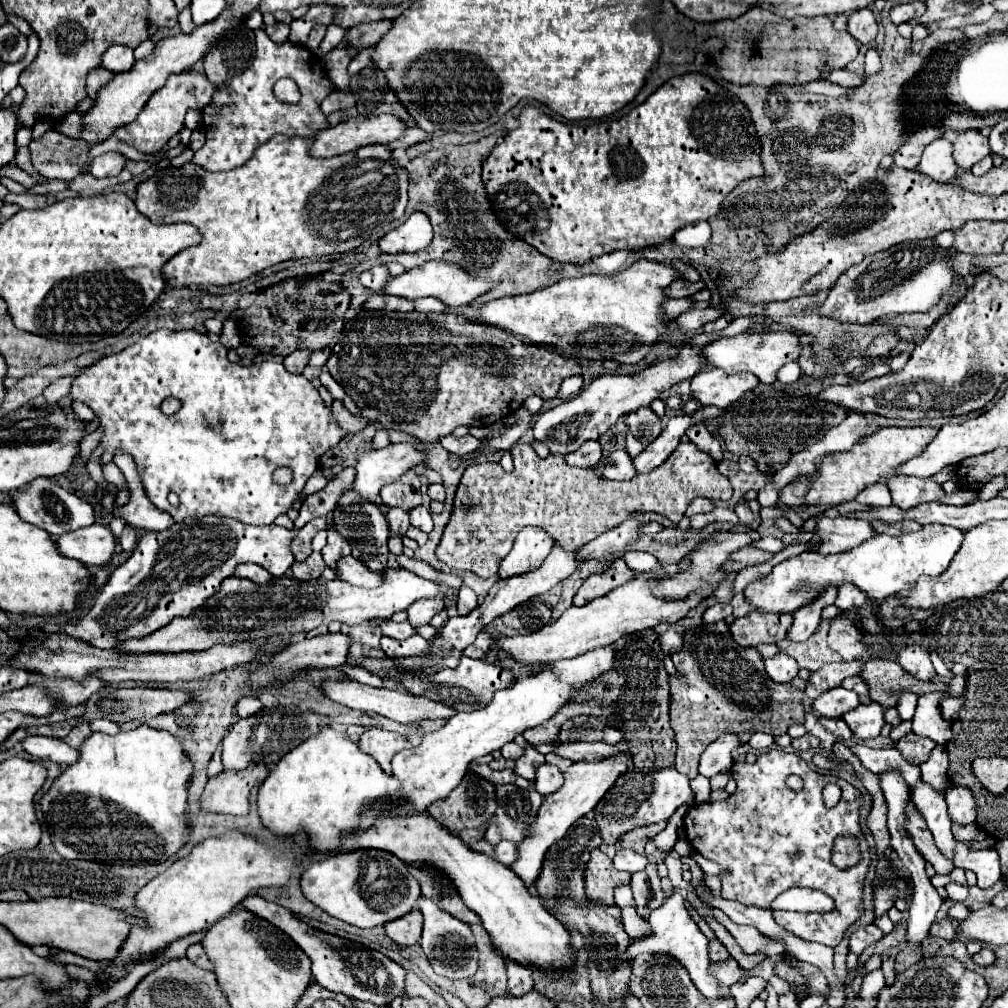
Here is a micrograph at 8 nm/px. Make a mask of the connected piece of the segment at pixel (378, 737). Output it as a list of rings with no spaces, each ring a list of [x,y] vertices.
[[[366,729],[358,741],[358,747],[372,755],[380,767],[390,773],[390,759],[402,751],[402,749],[408,749],[410,747],[410,741],[398,733],[392,733],[392,731],[382,731],[382,729]]]

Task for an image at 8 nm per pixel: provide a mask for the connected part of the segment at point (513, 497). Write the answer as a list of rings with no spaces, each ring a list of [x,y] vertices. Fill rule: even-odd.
[[[518,443],[512,473],[504,473],[500,463],[474,463],[466,467],[454,497],[454,509],[436,547],[436,559],[450,569],[468,569],[480,577],[494,577],[498,561],[510,553],[514,537],[528,525],[542,527],[558,545],[574,549],[590,543],[638,511],[662,513],[678,523],[694,497],[708,497],[712,501],[728,501],[732,497],[730,481],[718,473],[716,461],[694,443],[680,443],[660,467],[638,473],[624,483],[604,481],[596,467],[570,467],[562,455],[542,459],[530,445]]]

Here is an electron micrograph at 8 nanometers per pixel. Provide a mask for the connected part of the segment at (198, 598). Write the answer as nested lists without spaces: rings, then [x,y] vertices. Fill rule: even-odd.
[[[214,515],[202,517],[198,521],[188,519],[182,523],[174,523],[168,531],[144,533],[132,557],[124,565],[112,571],[108,583],[96,595],[92,609],[76,625],[66,623],[64,631],[78,639],[90,641],[94,647],[100,647],[100,649],[110,649],[118,641],[154,633],[156,629],[168,625],[174,617],[188,617],[196,607],[202,607],[204,601],[218,591],[220,583],[226,577],[230,577],[234,573],[234,567],[240,563],[258,563],[264,569],[268,569],[274,577],[282,577],[294,563],[294,555],[288,549],[294,535],[296,535],[294,531],[288,531],[276,523],[254,527],[238,521],[226,523],[226,519],[220,519]]]

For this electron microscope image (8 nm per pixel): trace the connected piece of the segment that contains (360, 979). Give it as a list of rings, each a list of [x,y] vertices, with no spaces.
[[[260,895],[246,897],[238,907],[242,907],[242,905],[244,905],[244,909],[264,917],[266,921],[276,925],[280,931],[284,931],[288,937],[292,937],[292,941],[296,941],[296,945],[312,961],[314,981],[320,983],[324,989],[344,993],[344,995],[360,999],[360,1001],[370,1001],[374,1005],[388,1005],[388,1003],[392,1003],[392,999],[396,995],[402,993],[406,971],[398,963],[394,963],[392,959],[382,955],[380,951],[364,947],[364,945],[354,943],[354,941],[348,941],[344,937],[314,929],[308,923],[304,923],[302,919],[298,919],[292,911],[284,909],[282,905],[270,903],[266,899],[262,899]]]

